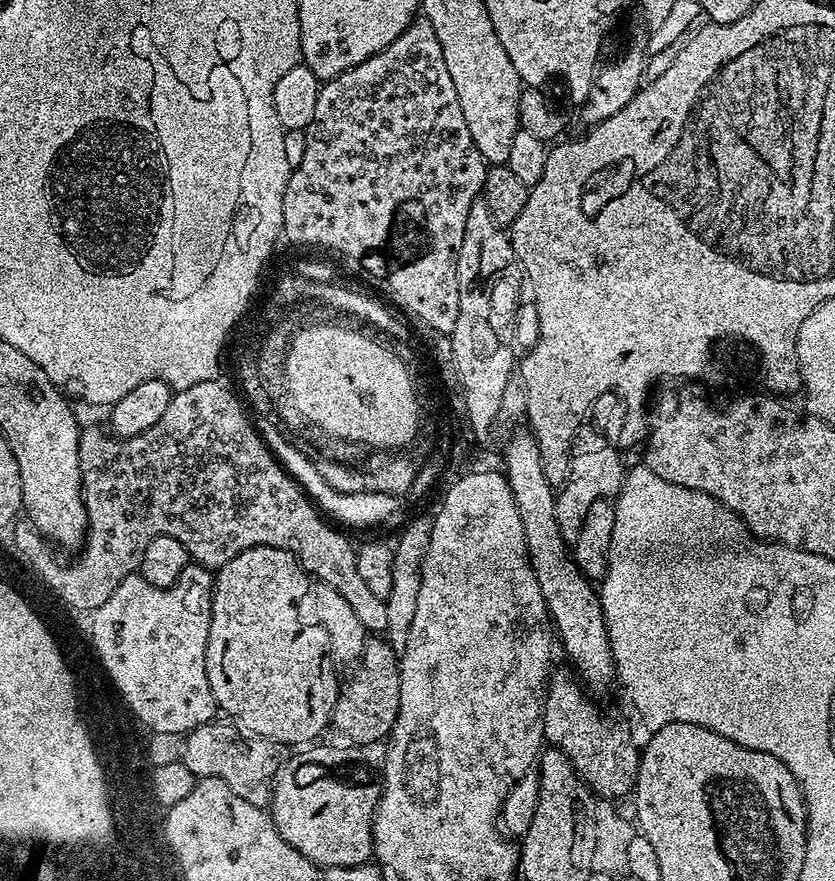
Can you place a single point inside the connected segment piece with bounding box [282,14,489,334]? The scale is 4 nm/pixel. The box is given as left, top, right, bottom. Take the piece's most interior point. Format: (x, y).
(389, 173)

